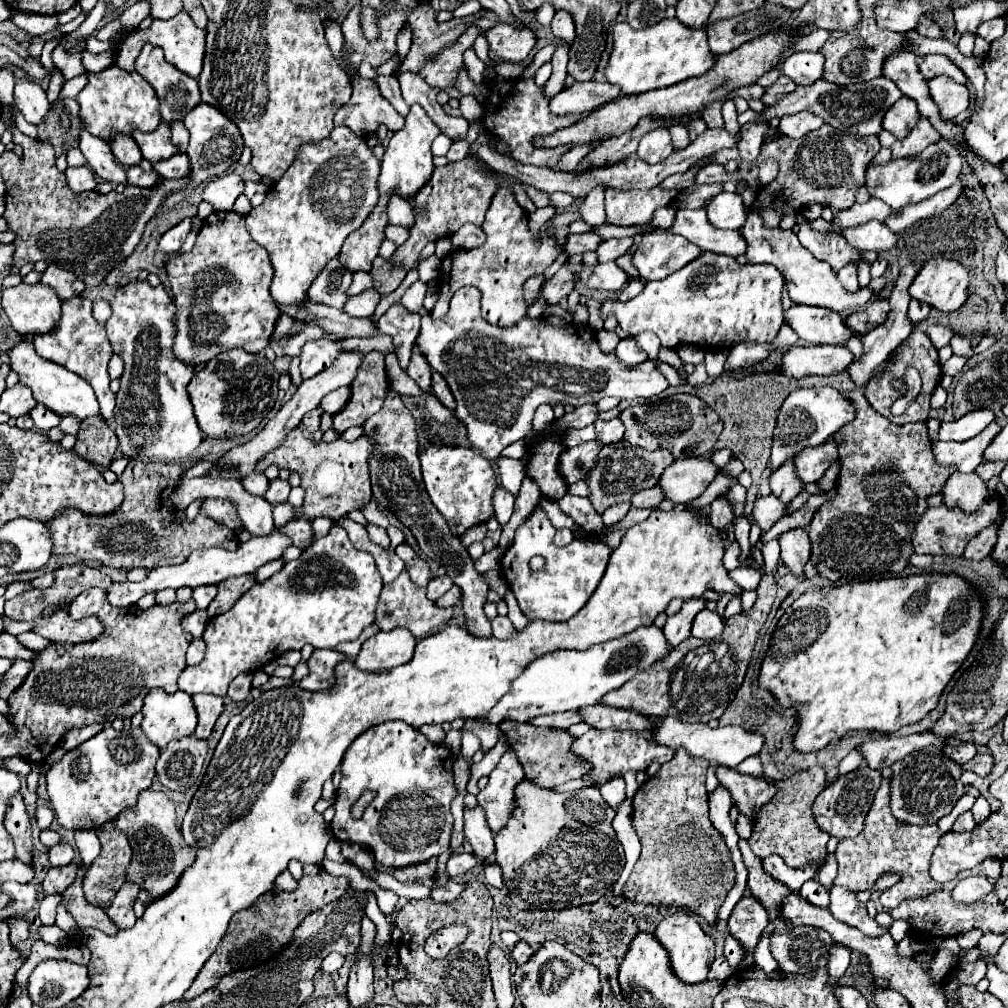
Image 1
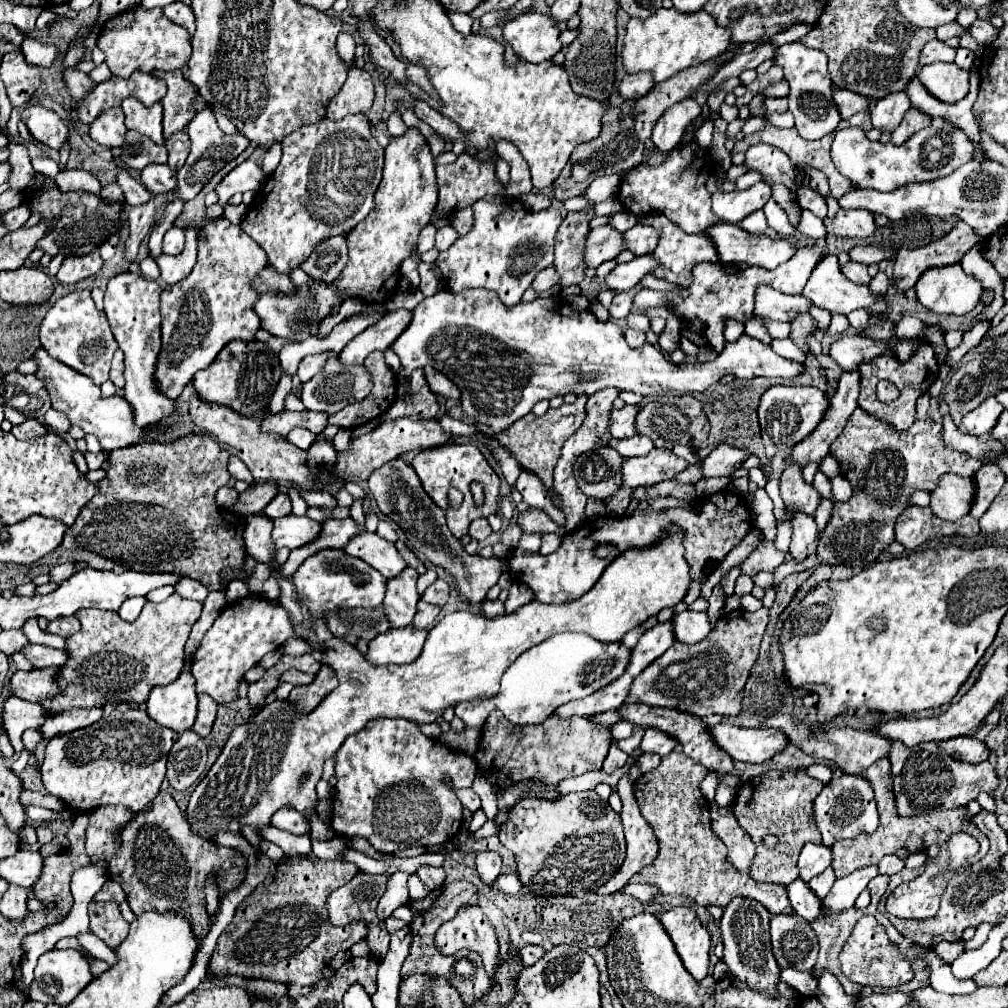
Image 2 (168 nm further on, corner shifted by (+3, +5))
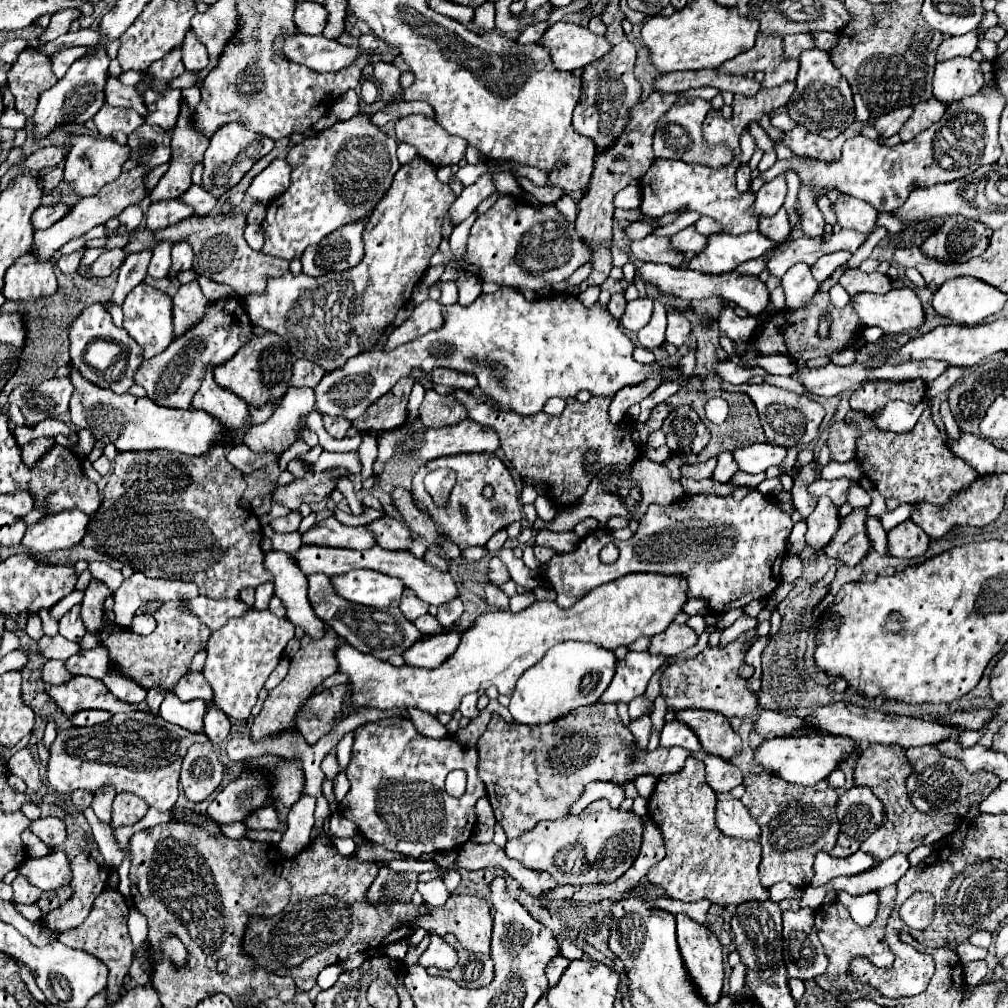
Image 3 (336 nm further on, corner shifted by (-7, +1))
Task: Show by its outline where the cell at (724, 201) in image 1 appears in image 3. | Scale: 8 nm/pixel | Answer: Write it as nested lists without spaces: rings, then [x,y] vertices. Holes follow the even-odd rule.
[[[778,175],[776,179],[764,183],[760,191],[756,191],[756,199],[752,203],[752,213],[760,217],[772,217],[784,203],[786,197],[786,179],[784,175]]]

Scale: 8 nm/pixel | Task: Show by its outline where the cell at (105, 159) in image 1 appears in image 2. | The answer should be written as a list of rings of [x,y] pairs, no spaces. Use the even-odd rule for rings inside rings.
[[[124,169],[118,171],[118,185],[124,191],[128,205],[144,205],[152,199],[152,195],[146,191],[146,187],[142,183],[138,183],[134,177],[130,177],[128,171],[124,171]]]

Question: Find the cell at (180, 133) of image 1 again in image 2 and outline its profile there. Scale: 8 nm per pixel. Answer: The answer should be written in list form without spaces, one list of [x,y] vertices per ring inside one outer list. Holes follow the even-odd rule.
[[[176,133],[166,141],[166,149],[168,149],[168,167],[178,171],[184,163],[186,157],[190,153],[190,139],[186,133]]]

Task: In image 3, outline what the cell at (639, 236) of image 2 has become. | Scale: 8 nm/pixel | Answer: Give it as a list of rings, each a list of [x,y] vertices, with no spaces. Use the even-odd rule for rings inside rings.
[[[686,227],[686,229],[678,231],[676,235],[672,235],[670,237],[670,243],[674,245],[674,249],[678,249],[688,259],[694,253],[702,251],[702,247],[706,245],[706,237],[700,235],[694,227]]]

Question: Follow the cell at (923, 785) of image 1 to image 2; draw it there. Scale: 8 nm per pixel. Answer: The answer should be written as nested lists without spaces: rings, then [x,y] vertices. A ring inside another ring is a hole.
[[[892,743],[888,753],[892,763],[892,779],[894,779],[894,795],[896,807],[902,817],[928,813],[934,809],[956,809],[966,807],[970,801],[978,797],[978,793],[992,795],[994,789],[1000,785],[998,775],[994,773],[988,761],[980,765],[962,765],[944,753],[938,743],[924,743],[916,747],[906,747],[904,743]],[[928,767],[934,767],[934,773],[928,777]]]

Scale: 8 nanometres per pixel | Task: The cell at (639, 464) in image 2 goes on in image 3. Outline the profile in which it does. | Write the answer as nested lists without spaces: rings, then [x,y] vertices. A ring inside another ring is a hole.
[[[708,459],[706,463],[682,463],[680,465],[680,473],[682,473],[682,477],[700,481],[700,479],[710,477],[714,467],[716,467],[716,459]]]

